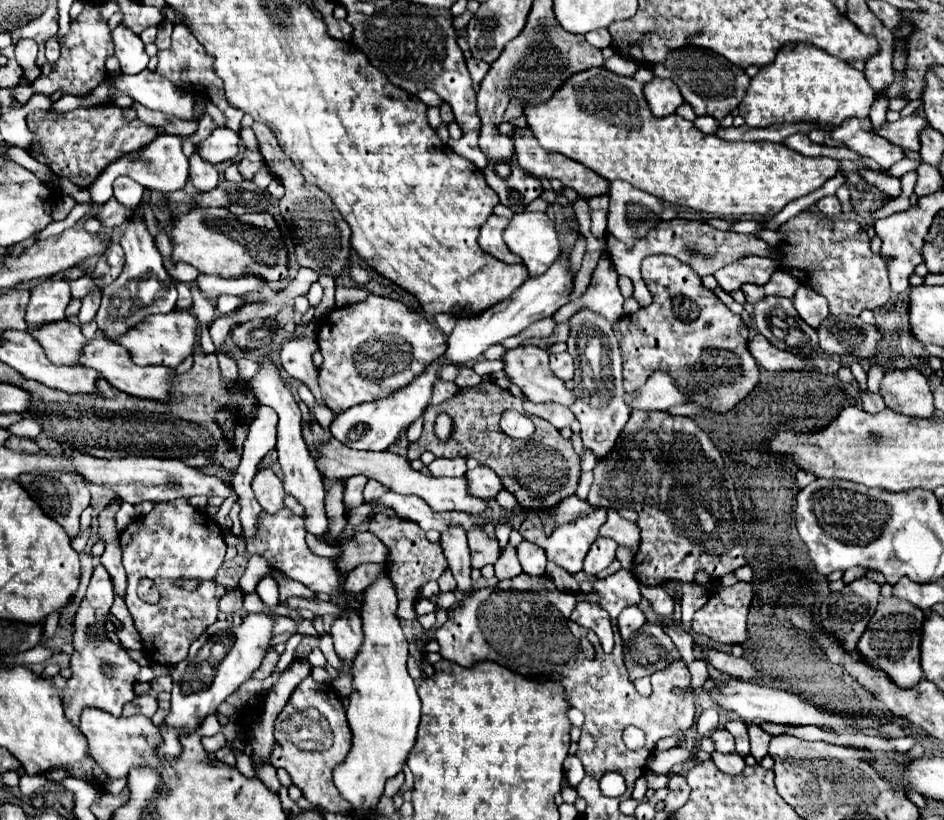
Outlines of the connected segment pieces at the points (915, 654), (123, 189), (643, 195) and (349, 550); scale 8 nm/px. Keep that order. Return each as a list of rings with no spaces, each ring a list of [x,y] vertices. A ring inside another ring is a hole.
[[[879,598],[879,606],[873,614],[873,618],[867,624],[867,630],[863,632],[857,652],[861,660],[871,666],[873,670],[885,672],[891,682],[899,688],[911,688],[923,680],[923,672],[919,666],[919,636],[921,636],[921,620],[925,618],[925,612],[919,608],[913,608],[913,604],[897,598]]]
[[[119,176],[113,184],[113,190],[115,190],[115,198],[121,202],[121,204],[127,204],[129,208],[139,208],[141,204],[141,196],[143,196],[143,190],[141,184],[137,184],[135,180],[129,180],[127,176]]]
[[[623,180],[611,182],[609,198],[607,232],[627,248],[633,248],[637,240],[647,238],[649,230],[661,222],[661,214],[665,210],[663,202],[631,184],[625,184]]]
[[[371,532],[355,534],[349,542],[341,544],[341,548],[343,548],[343,554],[337,560],[339,560],[343,570],[351,570],[351,568],[355,568],[357,564],[363,564],[363,562],[383,564],[385,556],[387,556],[387,548]]]

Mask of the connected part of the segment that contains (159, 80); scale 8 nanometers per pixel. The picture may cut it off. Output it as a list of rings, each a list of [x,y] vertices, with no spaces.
[[[143,70],[135,76],[117,76],[117,90],[131,96],[135,102],[159,110],[163,114],[193,120],[193,96],[189,92],[181,92],[175,84],[159,76],[157,72]]]

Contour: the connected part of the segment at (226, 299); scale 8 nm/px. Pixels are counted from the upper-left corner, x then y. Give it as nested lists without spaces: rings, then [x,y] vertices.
[[[223,294],[223,296],[217,298],[217,310],[219,310],[221,314],[229,314],[231,310],[241,308],[243,304],[245,304],[245,302],[243,302],[241,298],[237,298],[237,296],[229,296],[229,294]]]

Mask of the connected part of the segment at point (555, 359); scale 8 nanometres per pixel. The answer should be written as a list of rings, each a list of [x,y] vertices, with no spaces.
[[[569,352],[551,354],[551,370],[553,370],[561,380],[571,380],[575,366],[573,366],[573,358],[569,356]]]

